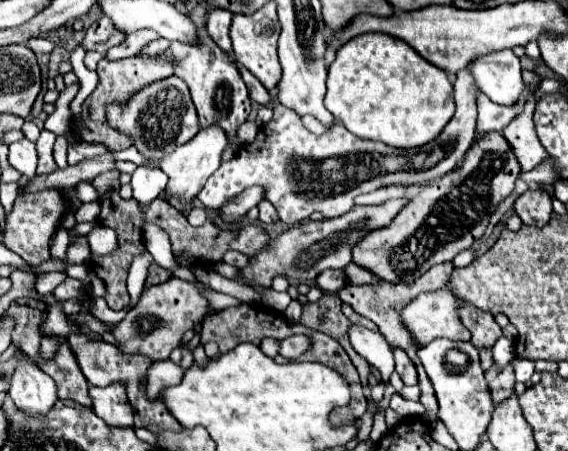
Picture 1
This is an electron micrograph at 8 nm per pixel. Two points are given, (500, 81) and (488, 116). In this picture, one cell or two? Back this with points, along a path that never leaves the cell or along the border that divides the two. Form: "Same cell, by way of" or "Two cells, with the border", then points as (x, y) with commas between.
Two cells, with the border (478, 91), (484, 92), (493, 102), (495, 102), (495, 104), (511, 105), (519, 99), (520, 93), (523, 91), (525, 84)

